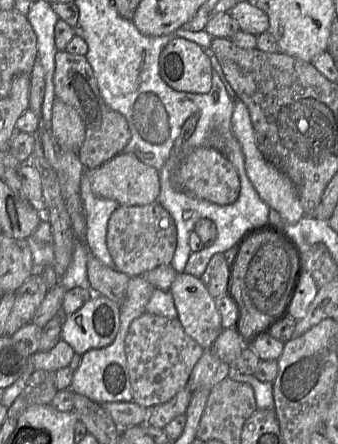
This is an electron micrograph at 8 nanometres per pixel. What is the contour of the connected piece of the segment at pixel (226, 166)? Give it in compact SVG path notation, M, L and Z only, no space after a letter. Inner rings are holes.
M202 146L193 150L174 169L171 184L177 191L219 205L234 203L240 193L240 178L235 166L213 146Z

